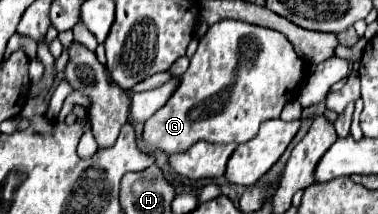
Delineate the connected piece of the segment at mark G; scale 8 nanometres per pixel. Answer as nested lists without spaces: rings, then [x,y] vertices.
[[[223,20],[214,23],[200,39],[188,71],[182,75],[182,85],[144,125],[144,143],[162,149],[166,155],[182,153],[198,141],[210,143],[244,143],[256,137],[258,127],[266,119],[278,119],[282,107],[294,99],[306,75],[304,61],[296,55],[290,41],[272,29],[250,25],[244,21]]]

